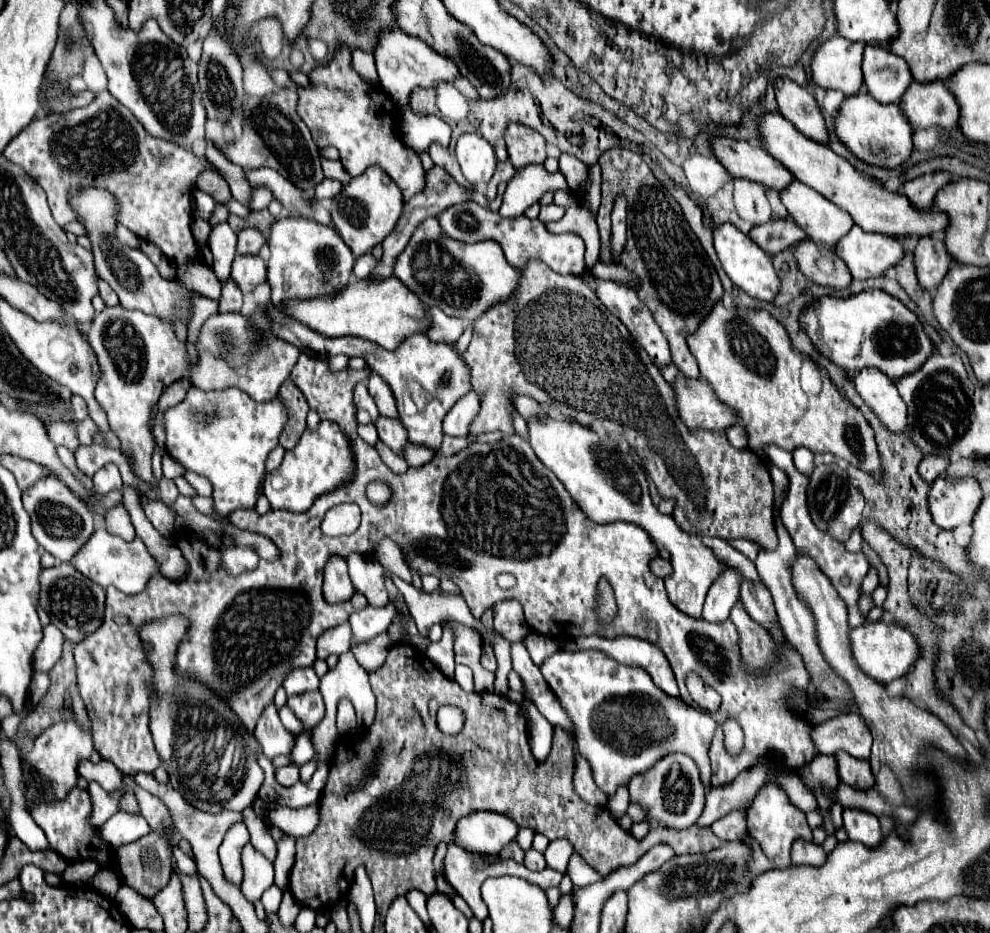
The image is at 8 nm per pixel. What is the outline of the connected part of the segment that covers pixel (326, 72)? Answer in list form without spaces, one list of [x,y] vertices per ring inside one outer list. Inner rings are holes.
[[[345,43],[337,45],[327,65],[317,65],[309,73],[309,81],[309,87],[297,89],[297,113],[309,127],[317,147],[337,147],[341,153],[339,161],[351,177],[361,175],[371,163],[379,163],[399,185],[405,203],[425,189],[425,169],[419,155],[407,149],[395,133],[399,129],[399,115],[393,109],[393,101],[381,87],[361,79],[351,65],[351,49]]]

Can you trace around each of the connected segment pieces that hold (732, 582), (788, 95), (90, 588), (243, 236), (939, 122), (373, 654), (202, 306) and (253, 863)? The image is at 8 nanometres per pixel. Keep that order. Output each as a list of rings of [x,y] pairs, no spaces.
[[[725,573],[725,577],[717,579],[707,591],[703,619],[709,623],[721,623],[729,617],[729,611],[735,603],[737,603],[737,577],[733,577],[733,573]]]
[[[777,77],[773,83],[779,115],[785,117],[805,137],[827,143],[827,129],[815,97],[787,77]]]
[[[57,563],[51,569],[41,571],[41,607],[51,617],[51,623],[69,639],[71,643],[83,641],[97,625],[103,621],[105,611],[105,589],[93,585],[87,577],[81,577],[71,563]]]
[[[243,229],[239,231],[239,243],[237,243],[237,253],[239,255],[257,255],[259,249],[265,245],[265,239],[259,229]]]
[[[913,81],[901,97],[899,107],[913,129],[941,127],[949,131],[959,121],[959,105],[943,81],[929,85]]]
[[[387,633],[377,635],[369,645],[353,647],[357,663],[361,663],[361,667],[365,667],[367,673],[373,673],[375,669],[379,669],[385,663],[387,651],[389,651],[389,637],[387,637]]]
[[[191,291],[191,321],[189,321],[189,339],[187,339],[187,347],[189,347],[189,357],[193,361],[197,361],[197,351],[195,351],[195,343],[197,343],[197,335],[201,325],[205,323],[205,319],[213,313],[217,313],[217,301],[201,297],[197,293]]]
[[[247,845],[241,855],[243,861],[243,885],[241,891],[249,901],[261,899],[263,891],[273,885],[273,865],[261,857],[261,853],[253,853],[253,845]]]

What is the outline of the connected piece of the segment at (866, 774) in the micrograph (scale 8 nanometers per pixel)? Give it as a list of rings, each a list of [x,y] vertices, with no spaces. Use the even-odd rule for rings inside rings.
[[[837,753],[835,761],[837,761],[837,775],[841,783],[855,787],[859,791],[867,791],[875,785],[869,761],[849,757],[847,753]]]

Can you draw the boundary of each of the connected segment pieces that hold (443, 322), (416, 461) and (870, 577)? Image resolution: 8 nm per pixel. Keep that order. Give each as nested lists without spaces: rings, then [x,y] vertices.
[[[429,309],[431,317],[433,317],[433,325],[427,333],[427,337],[431,337],[435,343],[447,343],[447,345],[455,345],[457,339],[461,337],[461,333],[465,331],[465,323],[457,317],[449,317],[445,313],[441,313],[441,309]]]
[[[405,445],[403,447],[403,459],[407,461],[407,467],[421,467],[433,459],[435,451],[431,449],[417,449],[417,445]]]
[[[871,569],[871,571],[867,573],[867,577],[863,579],[863,583],[861,583],[861,595],[871,595],[877,585],[879,585],[879,577],[877,577],[877,573]]]

